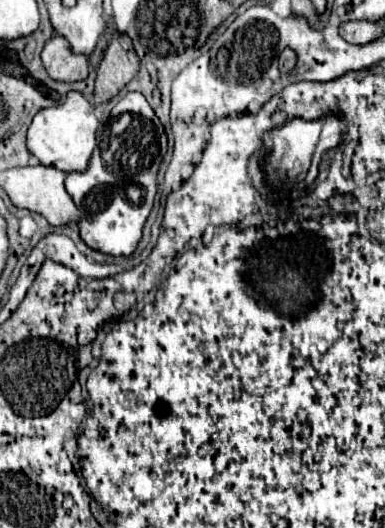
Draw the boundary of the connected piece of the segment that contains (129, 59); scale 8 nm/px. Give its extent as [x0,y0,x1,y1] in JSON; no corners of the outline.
[93,33,139,105]

